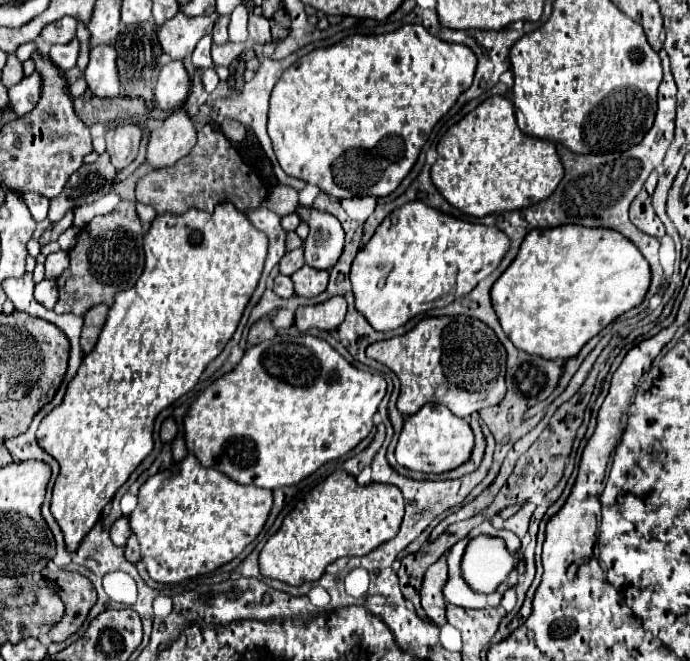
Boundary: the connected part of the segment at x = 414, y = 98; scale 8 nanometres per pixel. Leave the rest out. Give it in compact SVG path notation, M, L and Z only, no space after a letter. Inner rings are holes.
M405 25L393 33L387 35L373 35L373 37L365 37L365 35L351 35L345 37L343 41L331 45L331 47L323 47L323 49L315 49L311 53L307 53L305 57L301 57L297 63L293 63L277 81L273 93L271 93L271 107L269 107L269 123L267 123L267 131L273 143L273 151L277 155L277 161L281 165L281 169L291 175L297 177L305 183L317 185L323 193L337 197L337 199L351 199L357 195L373 195L373 197L387 197L389 193L393 193L399 183L407 177L407 173L411 171L411 167L415 165L421 147L425 145L429 133L433 131L435 123L455 105L457 97L469 89L473 75L475 75L475 65L477 65L477 57L473 55L473 51L469 51L469 47L459 45L459 43L445 43L437 37L433 37L423 25Z

